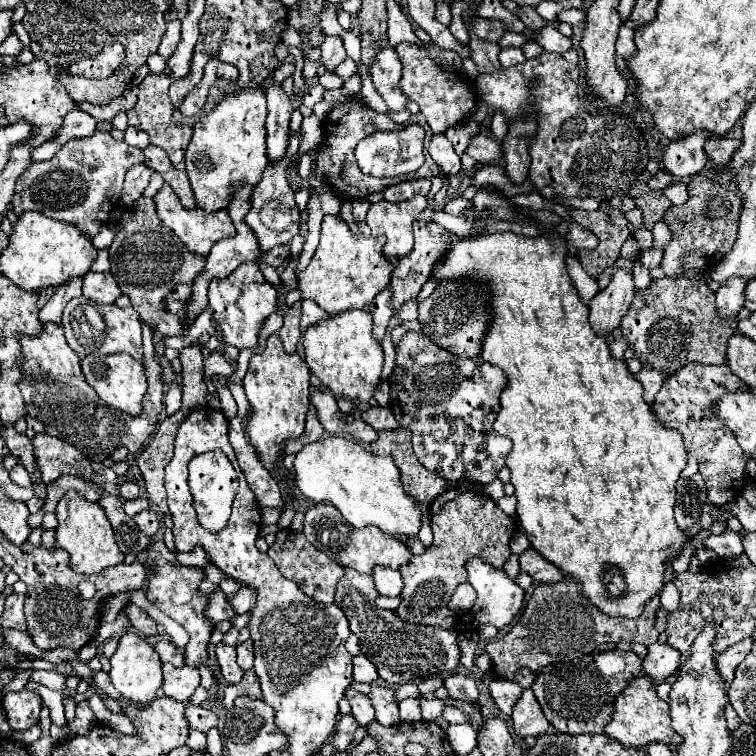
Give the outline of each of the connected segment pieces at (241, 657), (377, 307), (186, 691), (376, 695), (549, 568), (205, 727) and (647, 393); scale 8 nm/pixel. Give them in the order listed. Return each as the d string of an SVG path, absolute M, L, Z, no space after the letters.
M246 640L246 642L242 642L236 650L238 650L238 664L240 664L240 668L242 668L242 670L252 668L252 662L254 662L254 648L252 648L252 642Z
M386 288L384 292L380 292L374 300L374 304L370 304L366 308L370 314L372 314L372 320L374 320L374 338L378 342L384 340L386 336L386 328L388 328L388 322L392 318L392 304L390 304L390 290Z
M162 664L164 672L164 694L172 696L176 700L188 700L194 690L200 686L200 672L194 666L184 664L182 668L176 668L172 664Z
M372 686L370 700L372 700L374 708L376 708L376 720L382 726L390 726L390 724L400 722L396 690L392 690L390 686Z
M528 548L526 552L520 554L520 568L524 572L528 572L536 582L558 582L560 578L566 578L566 572L560 572L560 568L556 568L552 562L544 560L540 556L540 552L536 552L534 548Z
M188 704L186 720L192 730L200 730L200 732L208 732L210 728L218 726L218 718L212 710L206 710L206 708L200 708L194 704Z
M642 368L636 378L644 384L644 400L648 404L654 404L654 396L660 392L662 384L664 384L664 372L660 370L648 370L648 368Z

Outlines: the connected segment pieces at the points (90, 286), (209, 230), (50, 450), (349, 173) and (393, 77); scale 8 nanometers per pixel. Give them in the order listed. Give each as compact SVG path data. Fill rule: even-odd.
M88 272L84 276L82 294L100 304L112 304L112 302L116 302L116 298L122 296L114 276L106 274L106 272Z
M164 184L158 194L154 196L154 202L156 202L156 214L160 216L160 222L164 226L168 226L170 230L176 232L176 236L182 240L182 244L194 252L194 254L202 254L202 256L208 256L210 248L222 240L222 238L228 238L228 236L234 236L236 234L236 228L228 216L226 210L220 210L220 212L204 212L202 208L194 208L194 210L186 210L182 208L180 200L176 200L176 194L172 192L172 188L168 188L168 184Z
M46 432L32 438L36 452L36 464L40 464L42 482L50 484L62 474L76 474L80 478L92 478L94 470L90 460L72 444L66 444L60 438L52 438Z
M348 100L346 104L340 104L340 106L334 106L332 112L328 114L328 118L322 122L324 130L326 130L326 148L322 148L318 154L316 154L316 172L322 172L326 174L328 178L328 186L332 186L336 190L336 194L342 198L342 200L360 200L360 198L366 198L368 194L374 194L374 192L382 192L386 186L390 184L398 184L400 180L410 180L410 178L430 178L434 174L442 174L442 170L438 168L438 164L430 158L428 154L428 144L430 144L430 138L432 138L432 132L430 128L426 126L424 120L420 120L420 124L424 126L426 130L426 140L424 140L424 152L426 152L426 162L422 168L418 168L414 174L408 174L408 176L402 176L402 178L372 178L372 176L364 176L362 170L358 168L356 164L356 158L354 158L354 148L356 144L374 132L374 110L370 110L364 102L360 100Z
M384 48L368 68L374 86L382 94L390 112L402 112L406 110L406 104L408 104L408 98L402 94L398 84L400 70L402 70L402 64L392 48Z

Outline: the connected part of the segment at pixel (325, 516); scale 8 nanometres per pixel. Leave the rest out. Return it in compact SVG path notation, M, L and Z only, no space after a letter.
M316 504L306 512L304 518L304 536L324 554L328 554L332 560L336 560L340 566L346 568L354 568L362 574L370 574L370 568L374 564L386 564L392 570L398 570L402 564L408 564L408 560L412 560L412 552L410 548L396 540L394 536L388 536L386 532L382 532L376 526L366 526L366 528L352 528L344 516L340 516L338 508L334 508L332 504Z

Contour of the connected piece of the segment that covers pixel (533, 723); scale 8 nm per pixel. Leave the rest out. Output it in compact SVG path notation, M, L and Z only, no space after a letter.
M526 688L520 696L520 700L516 702L514 706L514 712L512 712L512 726L514 726L514 732L522 738L526 736L542 736L546 734L548 730L548 720L544 718L542 714L542 708L540 704L536 702L536 696L530 688Z

